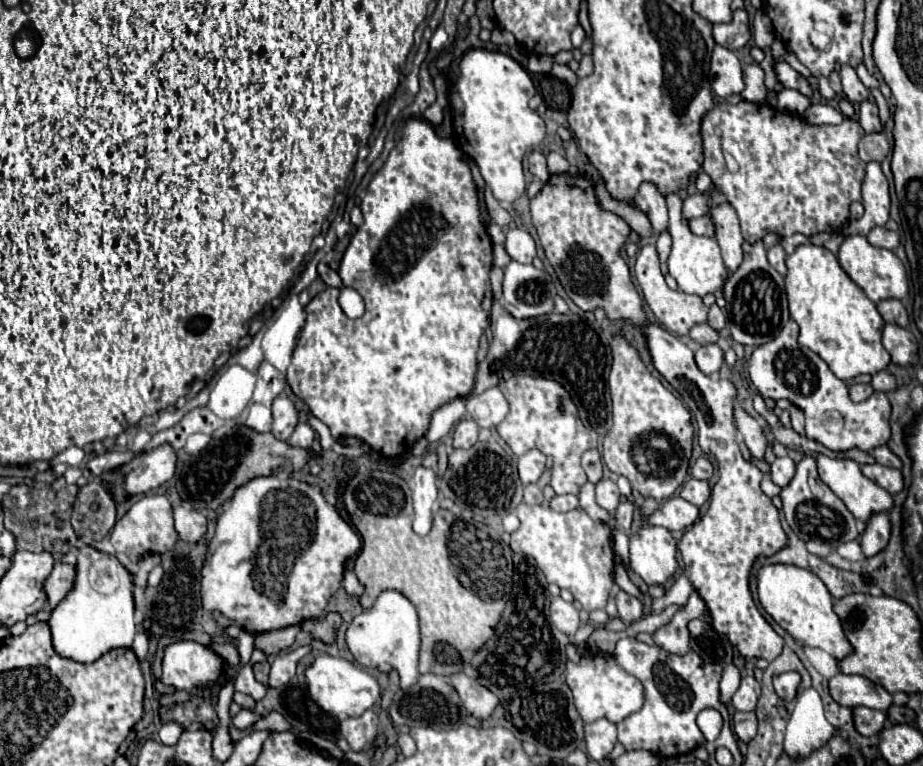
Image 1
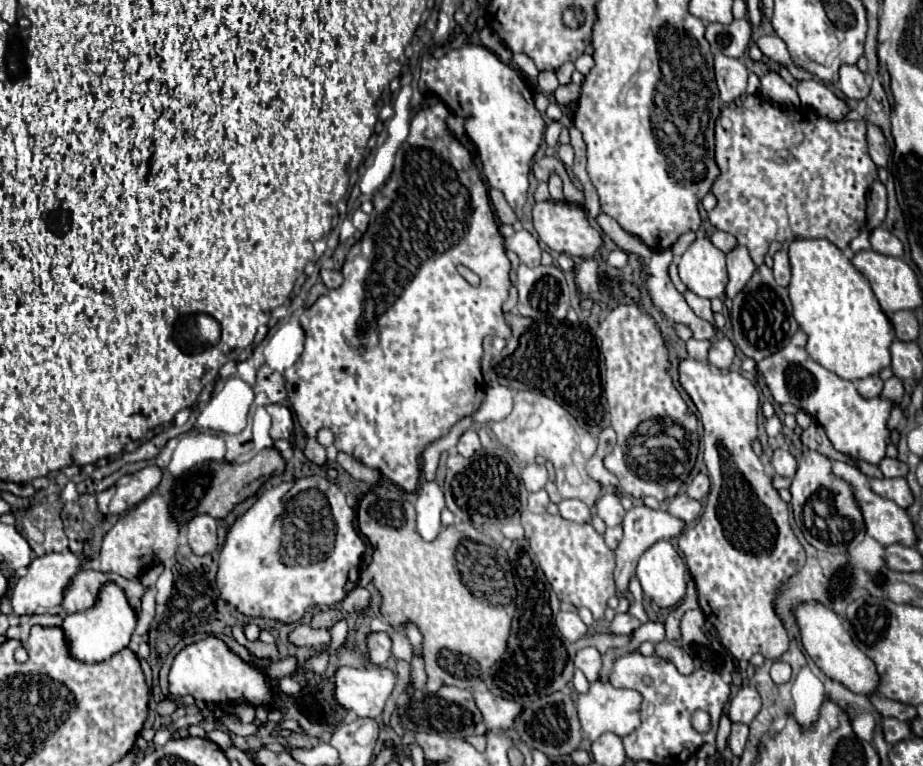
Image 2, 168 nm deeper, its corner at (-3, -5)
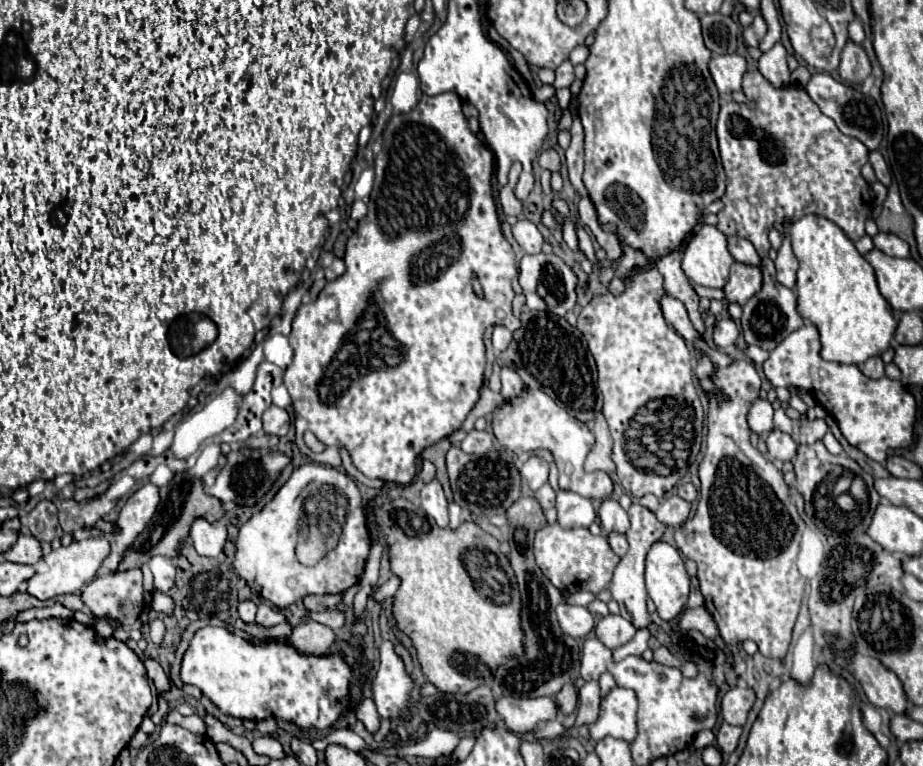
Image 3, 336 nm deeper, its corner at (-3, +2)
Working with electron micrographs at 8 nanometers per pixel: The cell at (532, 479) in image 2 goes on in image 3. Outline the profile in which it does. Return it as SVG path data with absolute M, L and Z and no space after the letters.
M530 457L522 467L522 477L530 489L540 489L548 481L548 463L540 457Z

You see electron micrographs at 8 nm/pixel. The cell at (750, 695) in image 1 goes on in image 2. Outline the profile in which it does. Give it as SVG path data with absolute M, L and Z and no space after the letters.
M740 688L738 694L730 700L728 706L728 716L732 722L742 722L742 724L750 724L754 720L754 716L760 712L760 694L756 692L756 688Z

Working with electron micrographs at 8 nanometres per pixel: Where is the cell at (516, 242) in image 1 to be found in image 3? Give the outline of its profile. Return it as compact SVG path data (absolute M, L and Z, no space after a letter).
M520 219L512 227L512 235L526 253L540 253L540 247L542 247L544 239L542 239L542 233L536 229L536 225L532 221Z

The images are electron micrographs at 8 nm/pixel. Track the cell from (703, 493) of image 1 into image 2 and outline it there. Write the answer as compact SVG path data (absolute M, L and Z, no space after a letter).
M680 494L680 496L672 498L670 504L666 506L666 512L668 512L668 514L680 518L680 520L686 522L686 524L694 522L694 520L700 516L700 510L702 510L702 504L700 504L698 500L688 498L686 494Z

